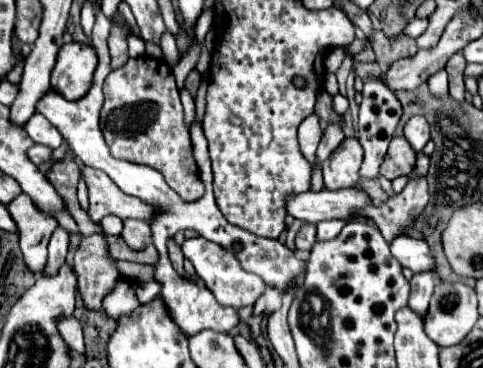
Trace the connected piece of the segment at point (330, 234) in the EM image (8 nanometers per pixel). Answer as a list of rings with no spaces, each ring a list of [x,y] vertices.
[[[336,219],[336,221],[322,221],[316,225],[318,233],[316,233],[316,239],[318,241],[324,241],[324,239],[334,239],[338,237],[338,233],[342,231],[342,227],[346,225],[344,219]]]

